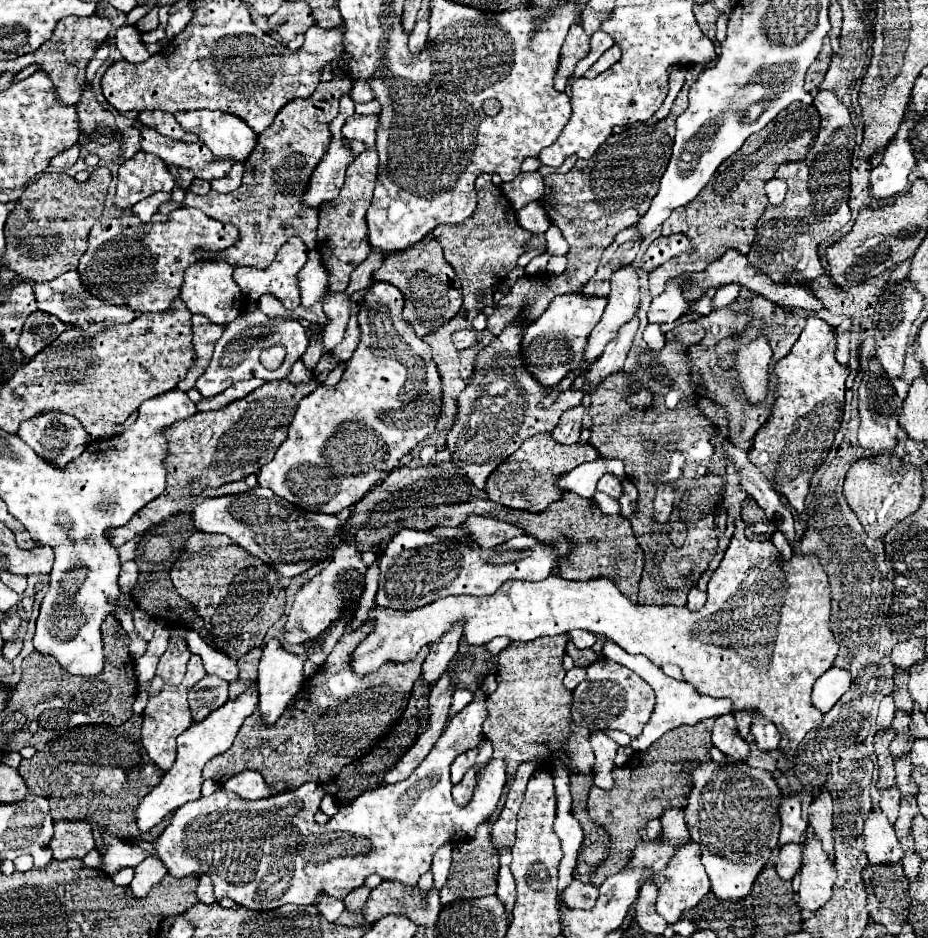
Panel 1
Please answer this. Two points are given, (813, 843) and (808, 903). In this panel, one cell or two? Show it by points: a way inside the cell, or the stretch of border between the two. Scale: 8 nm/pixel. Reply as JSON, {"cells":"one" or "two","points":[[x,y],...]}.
{"cells":"one","points":[[809,873]]}

